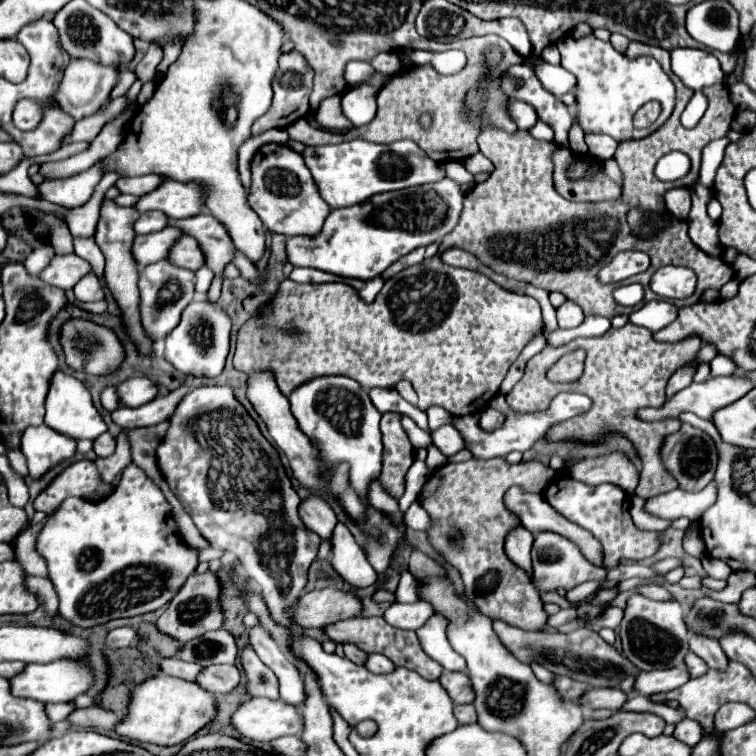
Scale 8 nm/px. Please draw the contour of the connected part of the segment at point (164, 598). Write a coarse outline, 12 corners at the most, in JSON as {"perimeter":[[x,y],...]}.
{"perimeter":[[134,462],[38,538],[80,628],[162,608],[198,566]]}

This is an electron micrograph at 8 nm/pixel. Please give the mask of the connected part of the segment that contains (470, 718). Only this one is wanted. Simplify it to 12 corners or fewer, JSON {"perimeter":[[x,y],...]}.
{"perimeter":[[456,704],[454,716],[460,724],[476,722],[472,704]]}

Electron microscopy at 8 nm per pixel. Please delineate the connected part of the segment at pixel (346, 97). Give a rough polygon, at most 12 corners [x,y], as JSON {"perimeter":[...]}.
{"perimeter":[[366,84],[344,92],[344,116],[354,126],[372,122],[378,90]]}

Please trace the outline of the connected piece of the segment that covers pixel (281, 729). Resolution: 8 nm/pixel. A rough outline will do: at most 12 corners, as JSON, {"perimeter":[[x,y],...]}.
{"perimeter":[[252,698],[232,716],[252,742],[302,732],[298,706]]}

